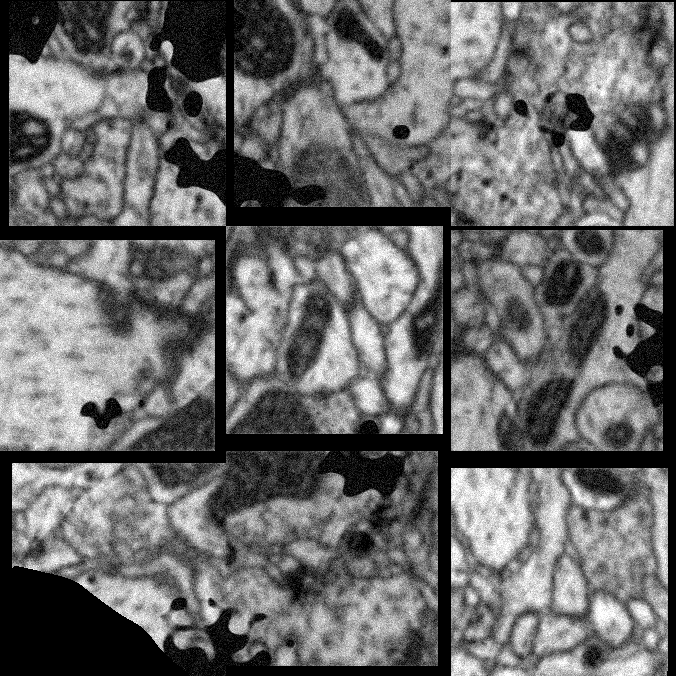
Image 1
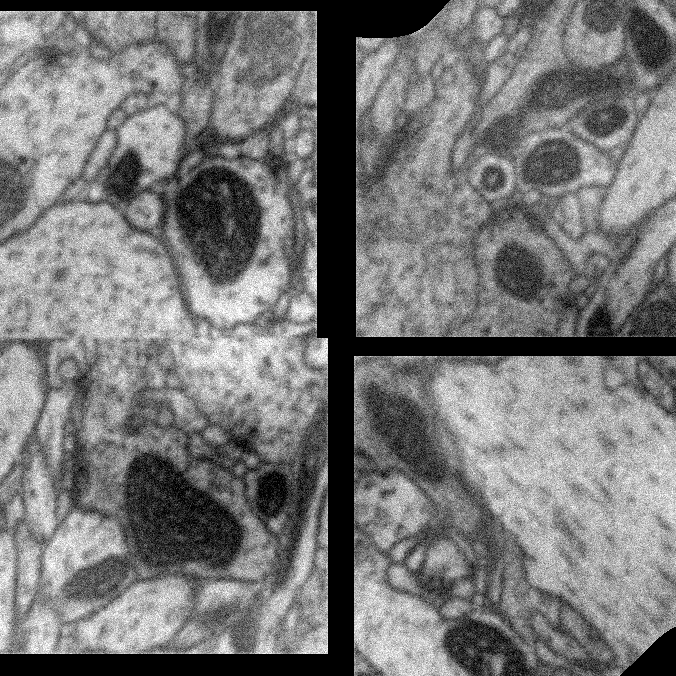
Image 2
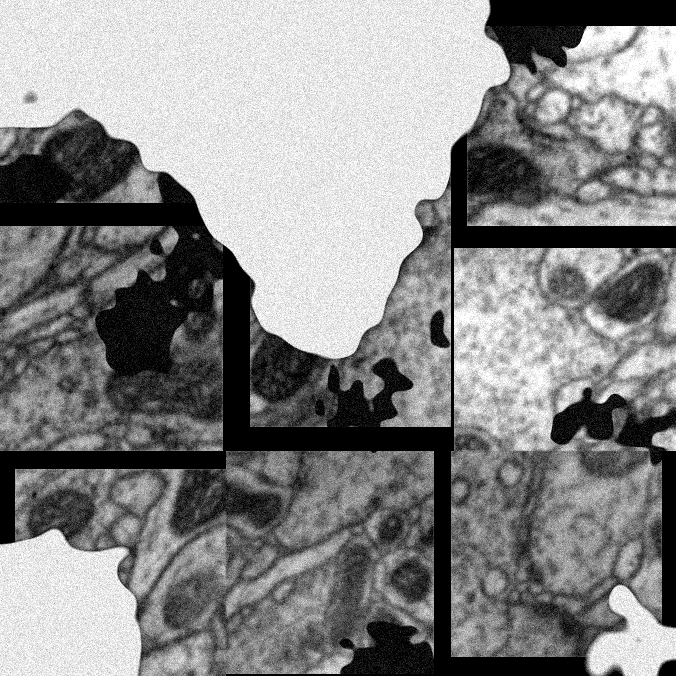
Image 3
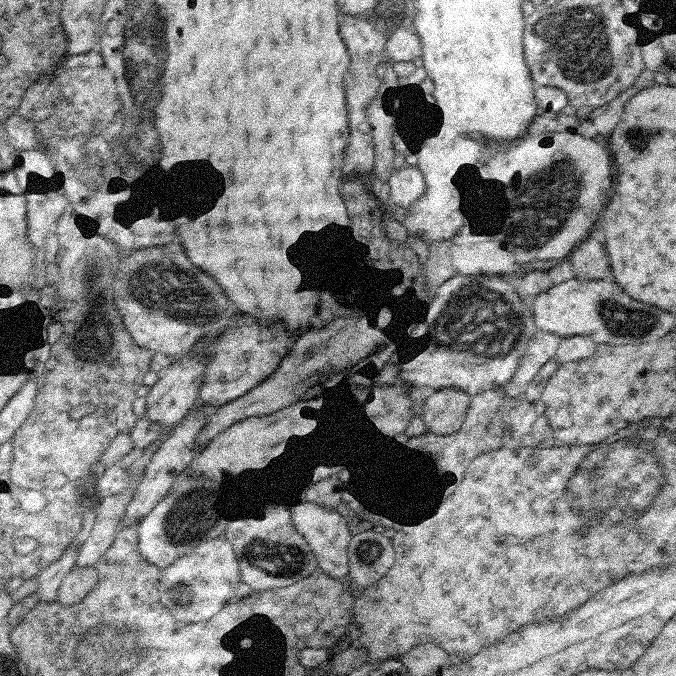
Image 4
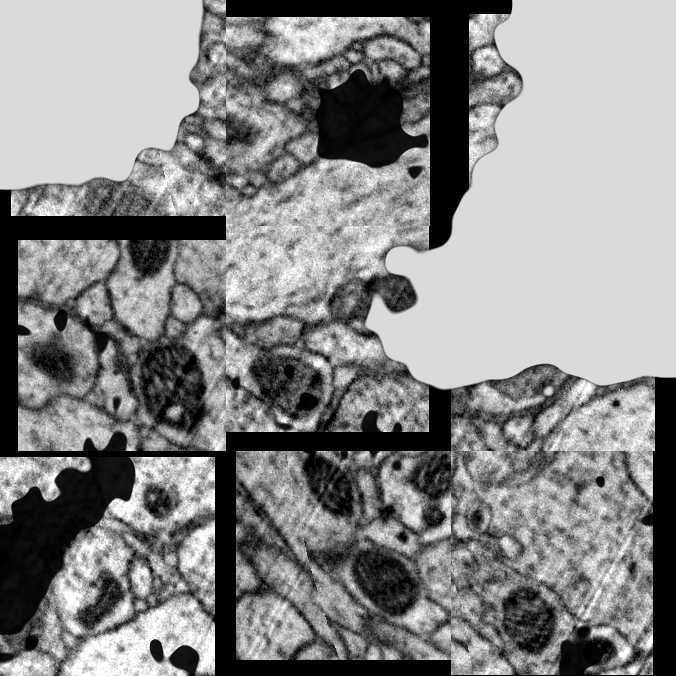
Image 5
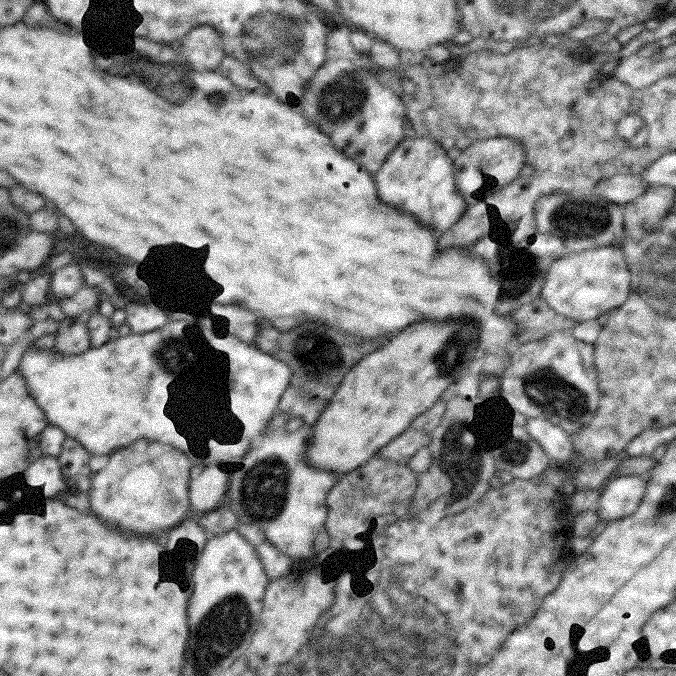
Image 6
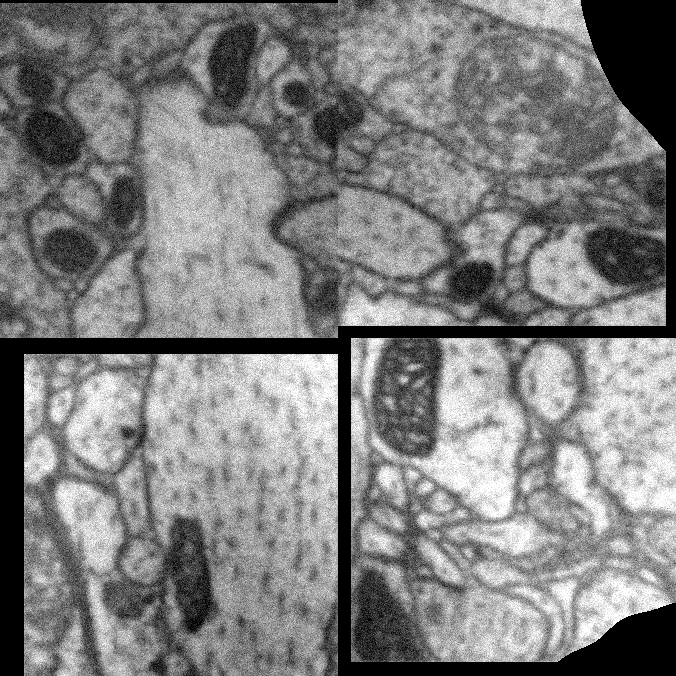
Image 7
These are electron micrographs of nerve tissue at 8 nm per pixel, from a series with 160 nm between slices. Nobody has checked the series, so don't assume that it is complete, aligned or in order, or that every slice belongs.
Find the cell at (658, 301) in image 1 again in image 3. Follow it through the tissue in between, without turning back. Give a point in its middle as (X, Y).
(434, 383)

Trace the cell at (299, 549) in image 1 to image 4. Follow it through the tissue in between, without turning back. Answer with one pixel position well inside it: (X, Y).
(17, 408)

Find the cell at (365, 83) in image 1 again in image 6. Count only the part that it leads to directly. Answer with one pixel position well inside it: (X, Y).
(229, 582)

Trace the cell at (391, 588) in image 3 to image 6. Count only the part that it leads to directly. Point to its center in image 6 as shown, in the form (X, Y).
(555, 441)

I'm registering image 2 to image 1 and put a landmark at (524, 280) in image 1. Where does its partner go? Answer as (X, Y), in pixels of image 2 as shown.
(561, 188)

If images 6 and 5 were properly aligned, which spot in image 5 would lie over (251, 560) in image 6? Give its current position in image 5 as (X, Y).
(163, 294)

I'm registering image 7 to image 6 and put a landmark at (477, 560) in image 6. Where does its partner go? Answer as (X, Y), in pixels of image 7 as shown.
(397, 67)

